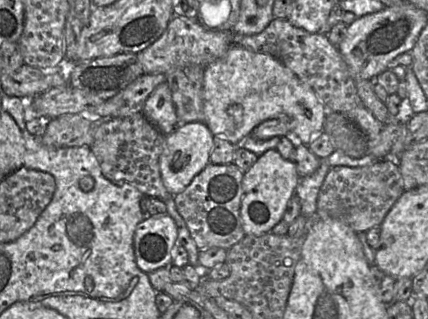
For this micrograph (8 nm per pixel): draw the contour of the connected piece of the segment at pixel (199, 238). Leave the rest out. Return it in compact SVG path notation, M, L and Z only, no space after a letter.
M208 163L181 193L173 196L176 209L199 250L228 250L245 237L240 218L243 176L244 172L233 163Z

